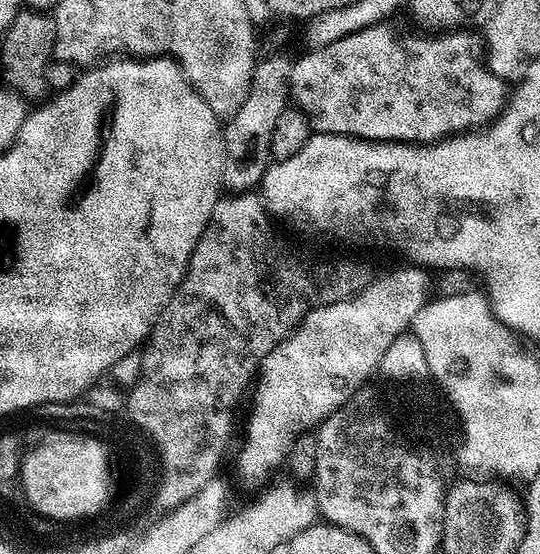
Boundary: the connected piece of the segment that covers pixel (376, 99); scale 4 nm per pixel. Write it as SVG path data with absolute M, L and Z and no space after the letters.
M384 20L369 28L361 28L361 32L353 32L349 36L341 36L341 40L333 40L333 44L325 44L320 50L308 49L294 61L291 77L291 97L294 105L303 111L311 121L311 129L317 134L340 134L345 138L362 139L367 143L406 143L436 144L462 135L464 132L475 132L495 122L509 102L509 86L504 79L498 78L485 61L485 46L480 35L468 32L463 28L451 28L446 32L425 32L429 34L410 34L407 30L398 30L394 21Z

